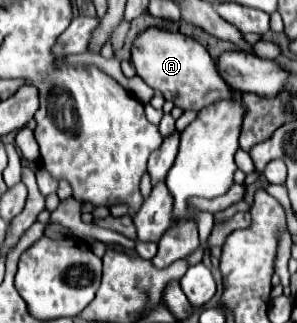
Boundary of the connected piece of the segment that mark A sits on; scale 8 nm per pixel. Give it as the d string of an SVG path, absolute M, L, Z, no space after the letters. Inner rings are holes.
M149 27L141 31L131 45L131 63L137 75L149 87L159 91L167 101L173 101L181 109L201 111L213 101L231 97L231 87L221 79L217 65L207 49L183 33L165 31L159 27Z

